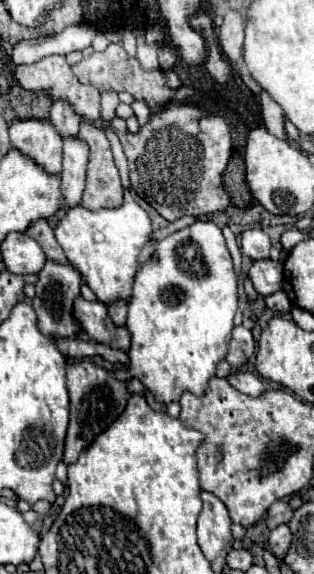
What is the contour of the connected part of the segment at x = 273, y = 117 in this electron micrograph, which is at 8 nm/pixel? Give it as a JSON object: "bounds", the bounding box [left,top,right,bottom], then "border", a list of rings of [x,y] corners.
{"bounds":[259,91,289,143],"border":[[[263,91],[259,95],[259,105],[261,105],[261,111],[263,111],[263,121],[265,121],[265,127],[269,133],[273,133],[277,139],[289,143],[289,135],[285,131],[285,113],[283,109]]]}

